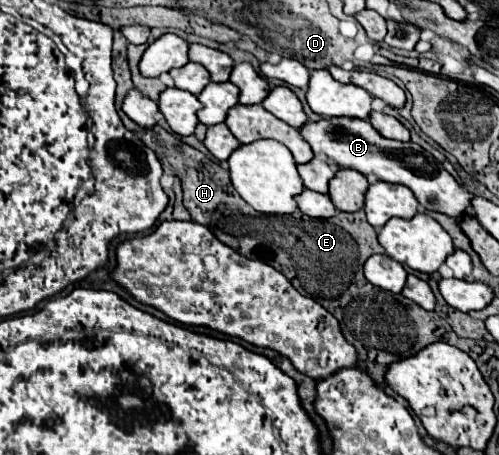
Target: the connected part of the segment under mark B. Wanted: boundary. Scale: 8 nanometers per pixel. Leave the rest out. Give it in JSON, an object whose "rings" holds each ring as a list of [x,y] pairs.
{"rings":[[[333,116],[333,118],[319,118],[307,120],[299,130],[301,136],[311,144],[311,150],[319,156],[335,160],[339,168],[353,168],[361,174],[375,174],[379,180],[403,184],[411,188],[415,198],[427,210],[443,212],[451,218],[459,218],[463,214],[473,214],[471,210],[471,194],[459,186],[459,182],[435,160],[429,152],[425,152],[419,144],[413,142],[397,142],[383,138],[369,120],[353,120],[347,116]]]}

